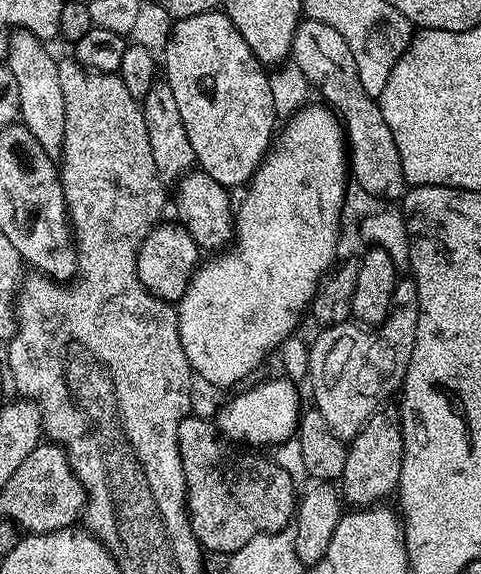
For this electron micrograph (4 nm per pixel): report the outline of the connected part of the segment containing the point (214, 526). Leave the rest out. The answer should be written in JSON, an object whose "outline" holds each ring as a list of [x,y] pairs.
{"outline":[[[189,414],[178,426],[178,450],[188,491],[188,523],[201,549],[231,554],[242,550],[250,538],[267,532],[283,532],[293,523],[298,503],[297,484],[286,470],[277,466],[275,459],[264,454],[241,450],[225,440],[211,419],[203,420],[197,414]]]}

